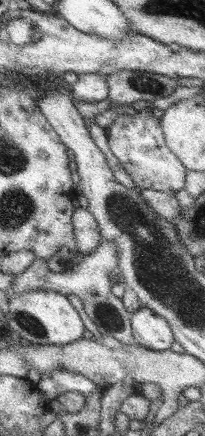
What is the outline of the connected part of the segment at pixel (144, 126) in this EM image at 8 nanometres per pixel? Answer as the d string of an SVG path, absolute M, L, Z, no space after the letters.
M152 108L140 110L134 115L119 114L106 131L111 152L135 185L142 190L163 192L178 191L184 187L187 169L166 145L161 121L152 114Z

